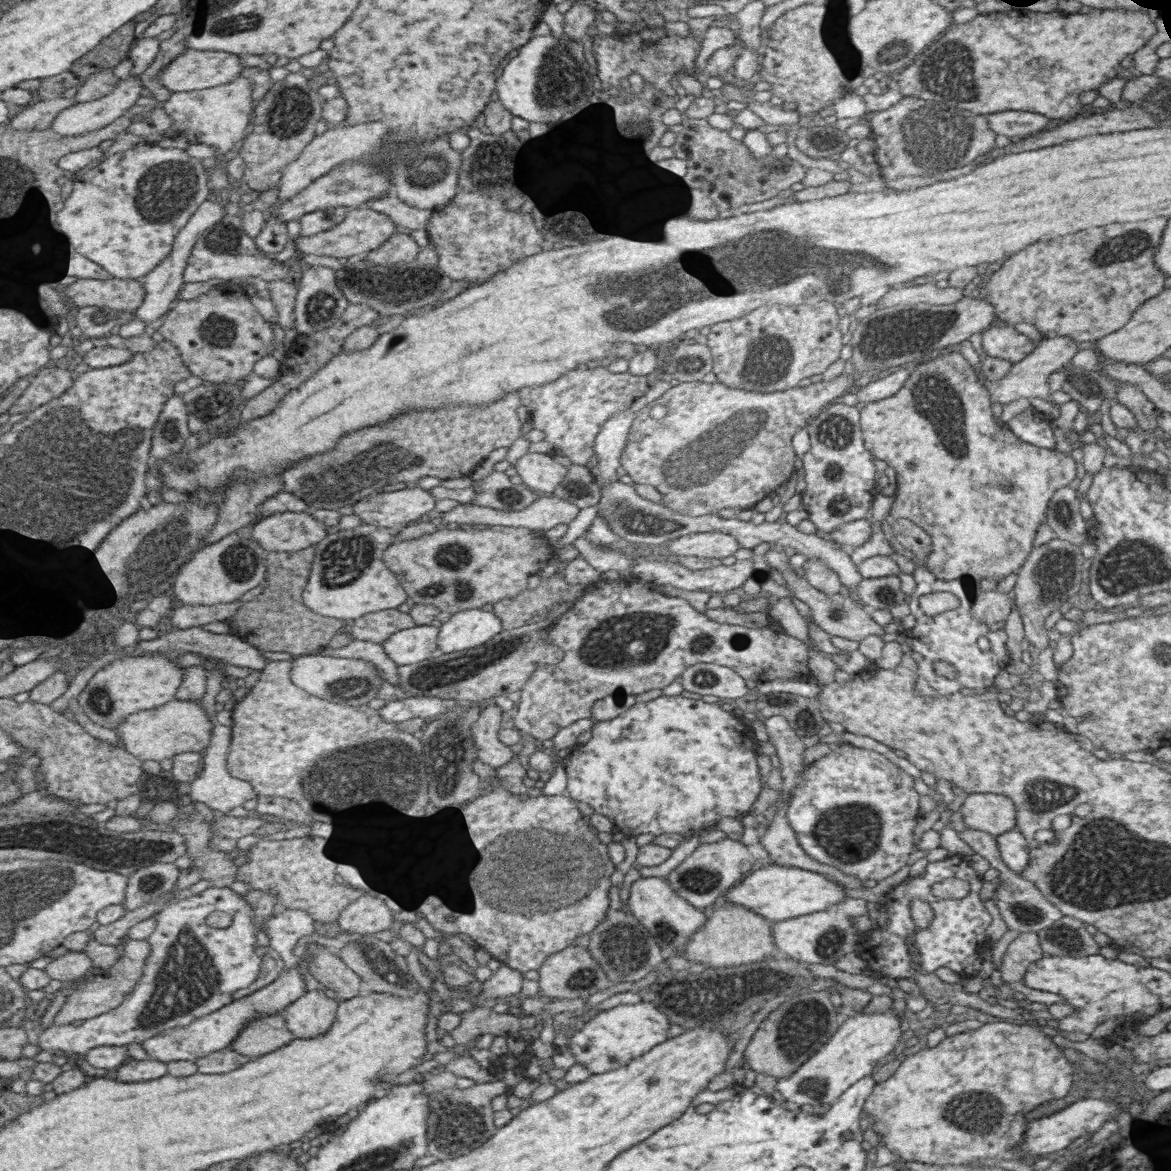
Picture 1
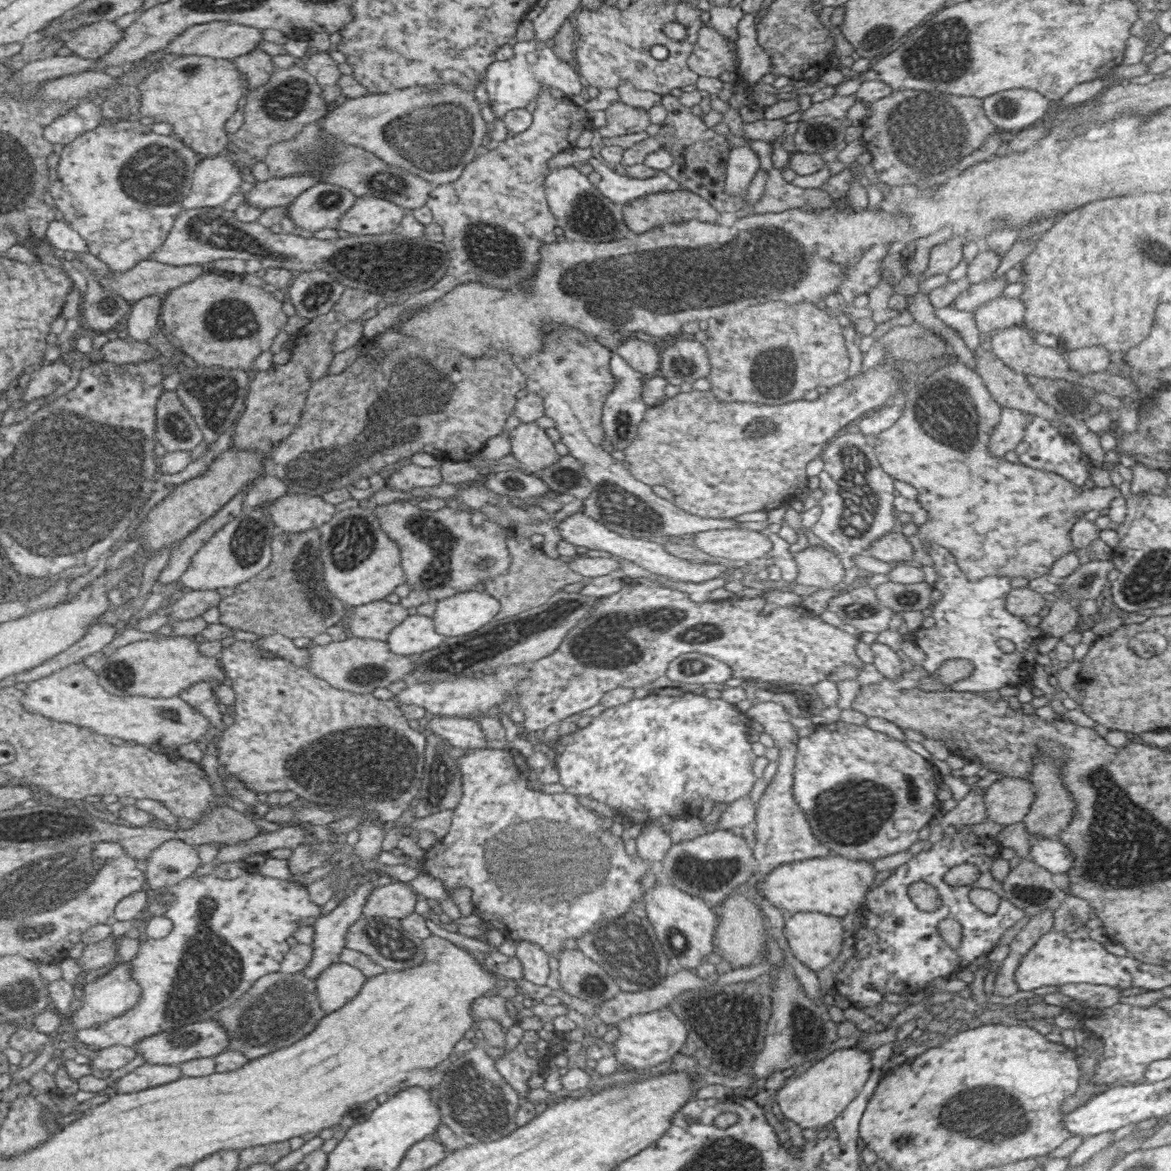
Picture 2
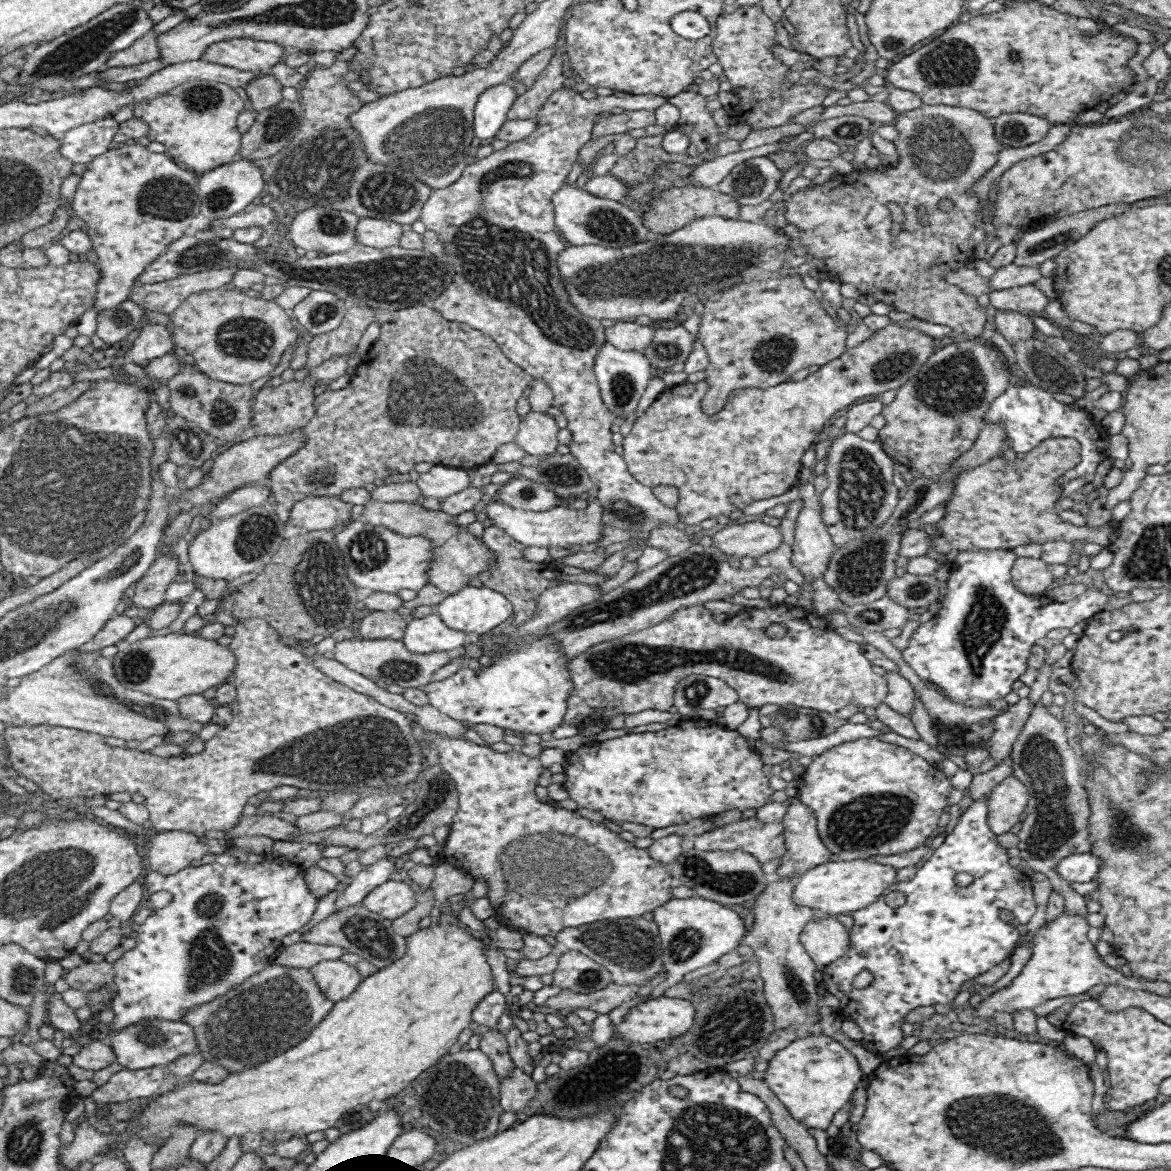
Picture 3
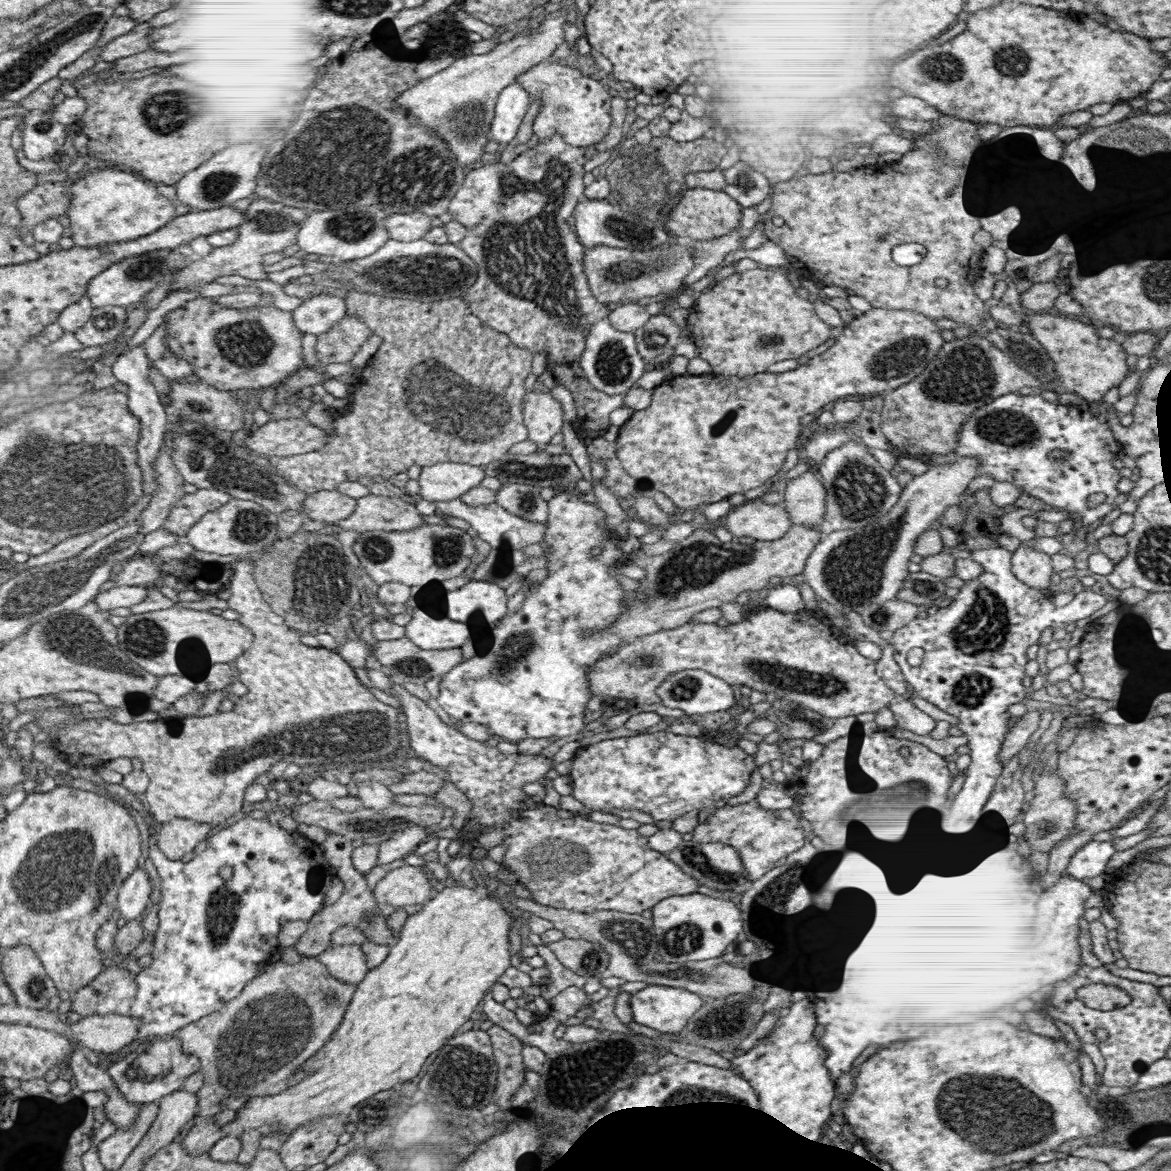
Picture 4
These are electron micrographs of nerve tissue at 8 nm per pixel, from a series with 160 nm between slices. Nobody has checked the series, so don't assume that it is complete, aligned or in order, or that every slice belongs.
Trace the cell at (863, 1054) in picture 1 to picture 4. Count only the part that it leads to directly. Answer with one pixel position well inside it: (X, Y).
(794, 1091)

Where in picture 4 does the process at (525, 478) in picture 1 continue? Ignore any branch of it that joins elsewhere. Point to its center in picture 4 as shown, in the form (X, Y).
(542, 416)

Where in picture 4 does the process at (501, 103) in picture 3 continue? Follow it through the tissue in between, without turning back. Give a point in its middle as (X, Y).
(511, 105)

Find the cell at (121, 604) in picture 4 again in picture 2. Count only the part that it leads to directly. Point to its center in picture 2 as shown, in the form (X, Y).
(100, 636)

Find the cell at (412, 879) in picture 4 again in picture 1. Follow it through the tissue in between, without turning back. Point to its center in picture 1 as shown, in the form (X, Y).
(367, 916)

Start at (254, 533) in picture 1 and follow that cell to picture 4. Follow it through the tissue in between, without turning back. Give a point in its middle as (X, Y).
(329, 506)

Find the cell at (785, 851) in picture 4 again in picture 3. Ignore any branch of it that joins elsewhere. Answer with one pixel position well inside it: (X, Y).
(765, 841)

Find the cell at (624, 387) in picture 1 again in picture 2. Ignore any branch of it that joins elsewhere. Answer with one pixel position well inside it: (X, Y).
(571, 374)

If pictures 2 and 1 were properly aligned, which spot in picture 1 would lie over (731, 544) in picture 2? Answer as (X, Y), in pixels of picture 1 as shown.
(728, 541)

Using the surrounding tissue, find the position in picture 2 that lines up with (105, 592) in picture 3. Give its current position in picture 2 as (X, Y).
(105, 593)

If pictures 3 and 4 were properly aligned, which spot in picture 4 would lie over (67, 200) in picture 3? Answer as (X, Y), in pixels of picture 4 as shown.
(33, 204)

